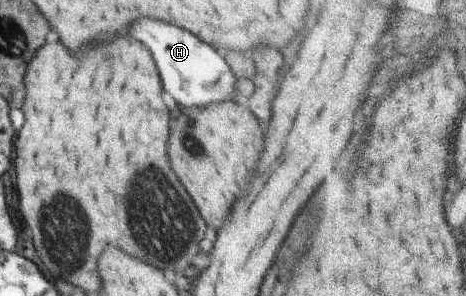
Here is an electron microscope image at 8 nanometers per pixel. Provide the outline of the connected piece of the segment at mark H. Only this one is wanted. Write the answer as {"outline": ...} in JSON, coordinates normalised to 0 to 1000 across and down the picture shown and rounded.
{"outline":[[[326,61],[292,68],[279,88],[279,115],[322,162],[348,264],[348,291],[373,324],[386,358],[412,365],[509,331],[502,318],[506,260],[481,203],[476,172],[464,172],[455,145],[433,142],[425,122],[395,95],[382,95],[378,81]]]}

